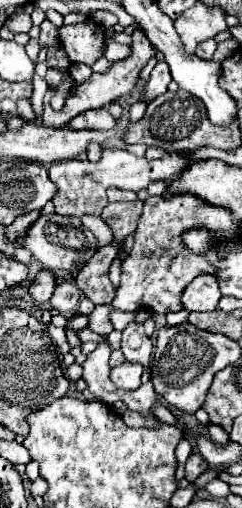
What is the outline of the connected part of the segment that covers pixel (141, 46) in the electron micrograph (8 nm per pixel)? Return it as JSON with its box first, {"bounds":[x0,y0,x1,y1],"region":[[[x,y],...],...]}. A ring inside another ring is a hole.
{"bounds":[44,30,156,128],"region":[[[134,30],[132,38],[134,38],[134,42],[132,42],[132,46],[130,46],[130,48],[132,48],[130,58],[112,62],[112,68],[110,68],[108,72],[104,72],[104,74],[94,74],[92,80],[88,80],[88,82],[84,82],[84,84],[78,84],[78,94],[74,94],[74,98],[70,98],[70,102],[66,102],[66,106],[64,106],[60,112],[54,112],[54,110],[46,104],[44,124],[46,124],[46,126],[54,126],[54,128],[66,126],[74,116],[78,116],[78,114],[82,114],[82,112],[86,112],[86,110],[92,110],[92,108],[104,108],[104,106],[108,106],[110,102],[114,102],[114,100],[122,98],[124,94],[128,94],[128,92],[136,86],[142,68],[148,64],[148,60],[150,60],[152,56],[156,56],[156,50],[150,46],[150,42],[146,42],[146,36],[144,36],[140,30]]]}

